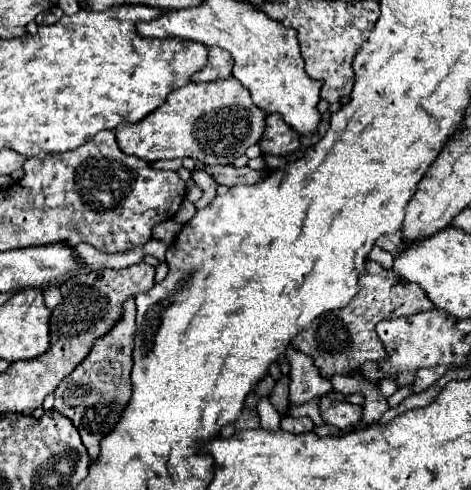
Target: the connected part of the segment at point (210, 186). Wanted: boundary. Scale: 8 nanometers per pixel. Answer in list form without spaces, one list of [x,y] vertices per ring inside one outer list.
[[[194,170],[191,177],[192,180],[194,180],[194,184],[196,184],[196,186],[200,186],[200,188],[204,190],[204,196],[202,196],[194,206],[196,206],[196,210],[206,208],[206,204],[208,204],[208,202],[212,202],[212,200],[214,200],[214,196],[216,196],[216,184],[212,182],[212,176],[204,170]]]

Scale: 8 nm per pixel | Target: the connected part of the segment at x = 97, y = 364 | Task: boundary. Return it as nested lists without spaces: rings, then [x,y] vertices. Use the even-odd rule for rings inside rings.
[[[128,298],[124,302],[122,318],[114,324],[114,328],[94,342],[90,354],[54,390],[56,398],[54,408],[74,422],[92,460],[100,452],[100,440],[108,432],[112,432],[112,428],[118,424],[132,396],[130,372],[132,372],[132,340],[136,334],[134,318],[136,318],[136,304],[134,298]]]

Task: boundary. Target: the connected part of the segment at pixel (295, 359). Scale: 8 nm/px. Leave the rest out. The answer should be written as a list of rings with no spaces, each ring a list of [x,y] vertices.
[[[292,346],[286,348],[286,358],[290,362],[290,402],[304,404],[312,398],[320,398],[332,392],[330,380],[320,376],[320,370],[312,364],[308,354],[296,352]]]

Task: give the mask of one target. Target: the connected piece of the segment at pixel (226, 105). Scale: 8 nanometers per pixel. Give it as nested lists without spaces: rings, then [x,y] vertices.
[[[234,76],[208,84],[188,82],[170,92],[166,102],[144,120],[116,126],[116,142],[122,152],[144,162],[188,156],[202,164],[232,164],[248,146],[258,144],[264,120],[266,112],[252,102],[250,92]]]

